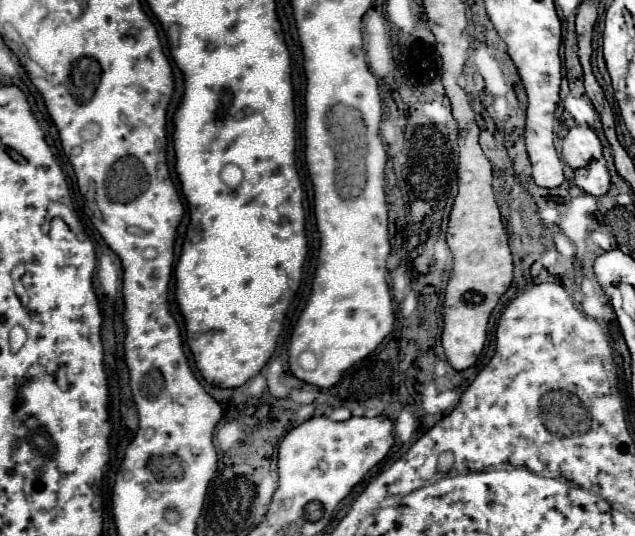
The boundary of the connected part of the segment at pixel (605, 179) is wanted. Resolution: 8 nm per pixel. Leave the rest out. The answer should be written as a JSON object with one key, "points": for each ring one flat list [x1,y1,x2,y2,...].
{"points":[[593,160,587,168,575,170,575,184,597,198,605,196,611,188,611,176,607,172,605,160]]}

